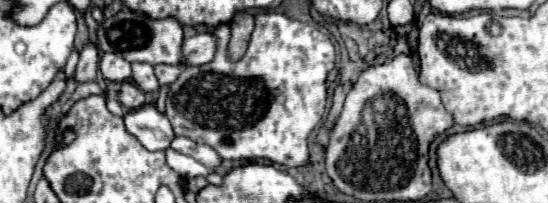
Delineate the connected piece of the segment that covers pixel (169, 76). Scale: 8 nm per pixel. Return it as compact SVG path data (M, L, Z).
M158 64L158 66L154 68L160 86L166 86L166 84L176 82L176 78L178 78L178 74L180 74L182 70L184 70L184 68L172 68L172 66L168 66L168 64Z

